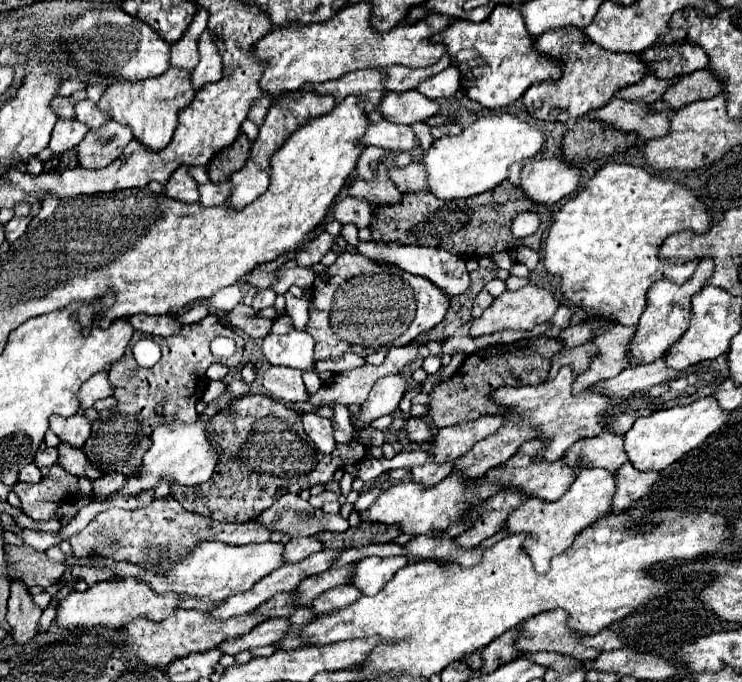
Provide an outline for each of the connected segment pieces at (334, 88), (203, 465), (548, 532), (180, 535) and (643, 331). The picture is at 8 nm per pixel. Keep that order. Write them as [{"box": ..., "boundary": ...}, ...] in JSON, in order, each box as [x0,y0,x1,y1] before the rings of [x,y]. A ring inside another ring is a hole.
[{"box":[302,70,386,114],"boundary":[[[356,70],[338,80],[330,80],[322,84],[308,84],[302,90],[330,94],[334,96],[336,104],[340,104],[346,96],[356,96],[360,102],[360,108],[366,110],[366,114],[370,114],[378,110],[380,98],[386,94],[384,80],[386,76],[382,76],[380,70]]]},{"box":[118,416,218,496],"boundary":[[[200,416],[194,424],[178,424],[178,422],[160,424],[152,432],[152,446],[144,454],[142,466],[138,466],[136,472],[128,476],[126,484],[118,490],[118,494],[140,496],[146,490],[154,490],[162,480],[168,484],[176,482],[182,486],[196,486],[206,482],[216,468],[216,456],[218,456],[218,450],[208,440],[208,432],[206,432],[208,426],[210,426],[210,418],[204,416]]]},{"box":[506,468,616,572],"boundary":[[[582,468],[568,492],[556,502],[542,502],[538,498],[528,498],[520,508],[512,510],[512,516],[506,520],[506,528],[512,534],[524,532],[528,538],[524,540],[524,552],[530,556],[536,572],[546,572],[550,568],[550,558],[564,552],[568,544],[574,542],[578,532],[592,526],[600,516],[610,512],[612,496],[616,492],[614,476],[602,468]]]},{"box":[70,496,270,562],"boundary":[[[168,496],[168,498],[154,498],[148,508],[140,508],[134,512],[122,510],[122,508],[108,508],[106,512],[98,514],[82,532],[70,538],[72,550],[76,556],[108,556],[116,562],[134,562],[142,560],[142,550],[148,550],[152,546],[158,546],[162,550],[168,550],[172,556],[180,556],[188,548],[192,548],[198,540],[218,540],[234,546],[242,544],[254,544],[254,542],[268,542],[270,530],[256,524],[254,520],[244,524],[228,524],[228,522],[216,522],[200,514],[192,514],[180,504]]]},{"box":[628,260,714,364],"boundary":[[[700,260],[694,276],[686,284],[678,286],[678,284],[672,284],[670,280],[658,280],[656,284],[652,284],[652,288],[648,288],[646,308],[636,324],[634,338],[628,346],[628,356],[630,356],[632,364],[646,364],[646,362],[654,362],[654,360],[662,358],[666,354],[666,350],[672,346],[672,342],[684,334],[684,330],[688,328],[688,318],[690,318],[690,314],[688,314],[690,298],[696,292],[700,292],[700,288],[712,276],[712,270],[714,270],[712,260]]]}]

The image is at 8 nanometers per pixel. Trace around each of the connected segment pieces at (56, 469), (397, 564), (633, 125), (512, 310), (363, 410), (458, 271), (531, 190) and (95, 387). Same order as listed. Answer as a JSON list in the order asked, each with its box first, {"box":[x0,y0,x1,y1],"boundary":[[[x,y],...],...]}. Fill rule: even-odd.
[{"box":[14,464,76,520],"boundary":[[[54,464],[50,476],[42,478],[38,484],[18,482],[14,492],[18,494],[26,516],[32,520],[52,520],[56,518],[56,510],[76,496],[76,482],[76,476]]]},{"box":[352,556,408,596],"boundary":[[[368,556],[354,564],[352,568],[352,584],[360,588],[362,594],[372,596],[380,592],[380,588],[398,572],[404,568],[408,560],[404,556],[392,556],[392,558],[380,558],[380,556]]]},{"box":[592,98,670,140],"boundary":[[[612,98],[606,106],[592,112],[598,122],[604,122],[624,134],[636,134],[642,140],[662,138],[668,132],[670,110],[650,114],[646,102],[624,102]]]},{"box":[468,286,558,338],"boundary":[[[524,286],[524,288],[516,290],[516,292],[506,290],[506,292],[502,292],[502,296],[498,296],[492,302],[492,306],[480,318],[474,318],[470,322],[468,334],[472,338],[480,338],[480,336],[502,332],[502,330],[532,330],[534,326],[546,322],[556,310],[558,310],[558,302],[552,298],[552,292],[548,292],[544,288]]]},{"box":[354,374,408,426],"boundary":[[[394,374],[376,380],[372,386],[366,402],[360,406],[358,414],[354,414],[356,420],[360,420],[364,426],[370,426],[380,416],[386,416],[398,408],[398,402],[404,396],[408,378],[404,374]]]},{"box":[356,240,470,298],"boundary":[[[360,240],[360,244],[356,244],[356,250],[358,250],[360,256],[366,256],[368,260],[382,262],[382,264],[392,264],[392,266],[398,266],[400,270],[408,272],[408,274],[428,278],[432,284],[436,284],[440,290],[444,290],[444,294],[448,298],[464,294],[470,286],[470,276],[468,276],[468,270],[464,266],[464,260],[456,254],[450,254],[444,248],[426,248],[424,250],[422,246],[402,246],[402,244],[396,244],[396,242],[374,242],[374,240],[362,242]]]},{"box":[520,158,580,206],"boundary":[[[560,158],[526,162],[520,172],[520,188],[526,198],[552,206],[560,198],[576,192],[580,186],[580,168],[564,164]]]},{"box":[80,372,112,410],"boundary":[[[100,372],[96,376],[92,376],[90,380],[86,380],[82,386],[80,386],[80,408],[86,410],[86,408],[92,408],[92,404],[100,398],[108,398],[112,394],[112,386],[110,382],[106,380],[106,372]]]}]

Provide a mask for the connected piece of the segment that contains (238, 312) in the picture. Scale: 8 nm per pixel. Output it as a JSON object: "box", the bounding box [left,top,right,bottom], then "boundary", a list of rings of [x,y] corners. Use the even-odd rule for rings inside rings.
{"box":[226,304,272,338],"boundary":[[[238,304],[234,306],[232,310],[226,312],[226,322],[230,326],[238,326],[244,334],[248,334],[250,338],[264,338],[270,334],[270,326],[272,326],[272,320],[270,318],[262,318],[262,316],[256,316],[256,312],[246,306],[246,304]]]}

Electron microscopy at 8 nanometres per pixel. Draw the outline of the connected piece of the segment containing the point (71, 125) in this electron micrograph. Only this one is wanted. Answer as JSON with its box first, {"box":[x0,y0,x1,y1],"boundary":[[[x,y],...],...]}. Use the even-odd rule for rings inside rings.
{"box":[48,120,88,154],"boundary":[[[58,120],[52,130],[48,148],[52,154],[62,154],[70,148],[76,148],[80,144],[82,136],[86,136],[86,132],[88,132],[88,128],[84,124],[80,124],[78,120]]]}

